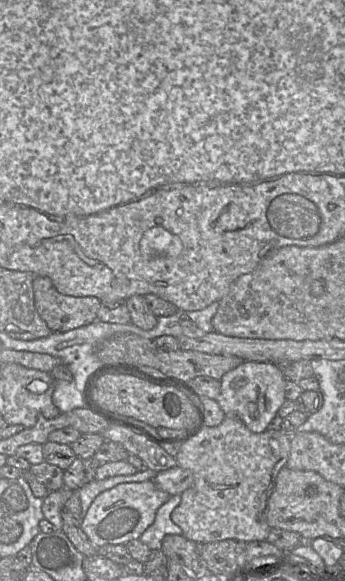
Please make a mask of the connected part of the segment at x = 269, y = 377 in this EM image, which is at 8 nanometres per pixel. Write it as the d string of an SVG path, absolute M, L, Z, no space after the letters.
M243 361L220 379L221 389L216 401L226 416L237 417L254 433L267 430L285 401L285 376L271 362Z

